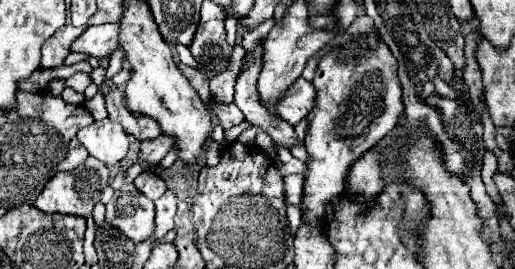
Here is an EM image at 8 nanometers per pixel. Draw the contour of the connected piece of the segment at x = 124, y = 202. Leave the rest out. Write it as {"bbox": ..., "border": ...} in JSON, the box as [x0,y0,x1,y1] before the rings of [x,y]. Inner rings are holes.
{"bbox":[106,184,154,244],"border":[[[134,184],[122,186],[106,204],[106,226],[122,232],[134,244],[148,240],[154,234],[154,202],[136,190]]]}

